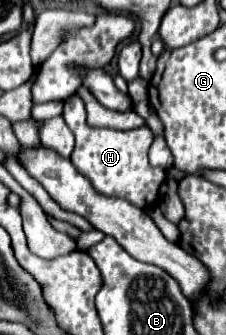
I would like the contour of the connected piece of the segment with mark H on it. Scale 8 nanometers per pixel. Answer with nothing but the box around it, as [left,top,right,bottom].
[62,94,164,208]

